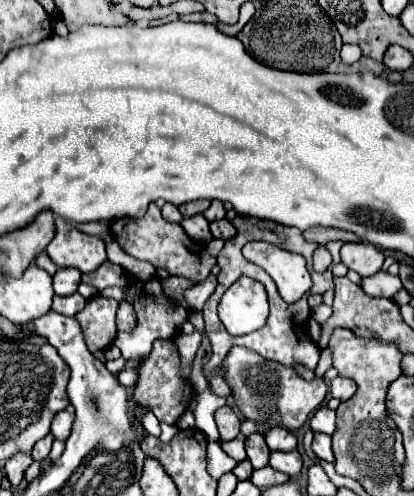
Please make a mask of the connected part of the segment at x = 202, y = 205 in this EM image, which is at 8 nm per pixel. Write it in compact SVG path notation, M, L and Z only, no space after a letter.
M191 201L191 203L183 203L179 205L179 211L183 213L183 217L193 217L193 215L199 215L203 213L205 209L209 207L209 201Z

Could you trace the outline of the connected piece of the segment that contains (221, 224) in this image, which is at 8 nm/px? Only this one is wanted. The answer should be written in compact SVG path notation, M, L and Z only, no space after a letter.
M223 219L223 221L213 221L211 223L211 233L217 239L231 239L237 231L235 231L235 227L227 219Z

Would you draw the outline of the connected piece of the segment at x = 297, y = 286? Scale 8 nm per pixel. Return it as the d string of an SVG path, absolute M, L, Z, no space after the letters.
M251 241L243 247L242 254L249 262L263 267L271 275L287 303L299 301L313 285L305 259L297 253L265 241Z

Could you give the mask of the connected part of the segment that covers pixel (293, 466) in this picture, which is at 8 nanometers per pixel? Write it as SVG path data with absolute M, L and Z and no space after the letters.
M273 451L271 453L271 461L269 465L289 477L297 477L301 467L303 467L303 459L299 455L299 451L289 451L289 453L279 453L279 451Z

